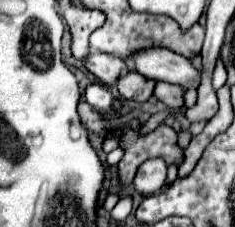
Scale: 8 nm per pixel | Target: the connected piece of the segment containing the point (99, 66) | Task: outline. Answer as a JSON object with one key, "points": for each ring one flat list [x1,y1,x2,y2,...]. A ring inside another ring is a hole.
{"points":[[91,52,85,58,85,68,95,74,105,86,111,86,123,70,127,70,125,60,119,56,111,56,105,52]]}

